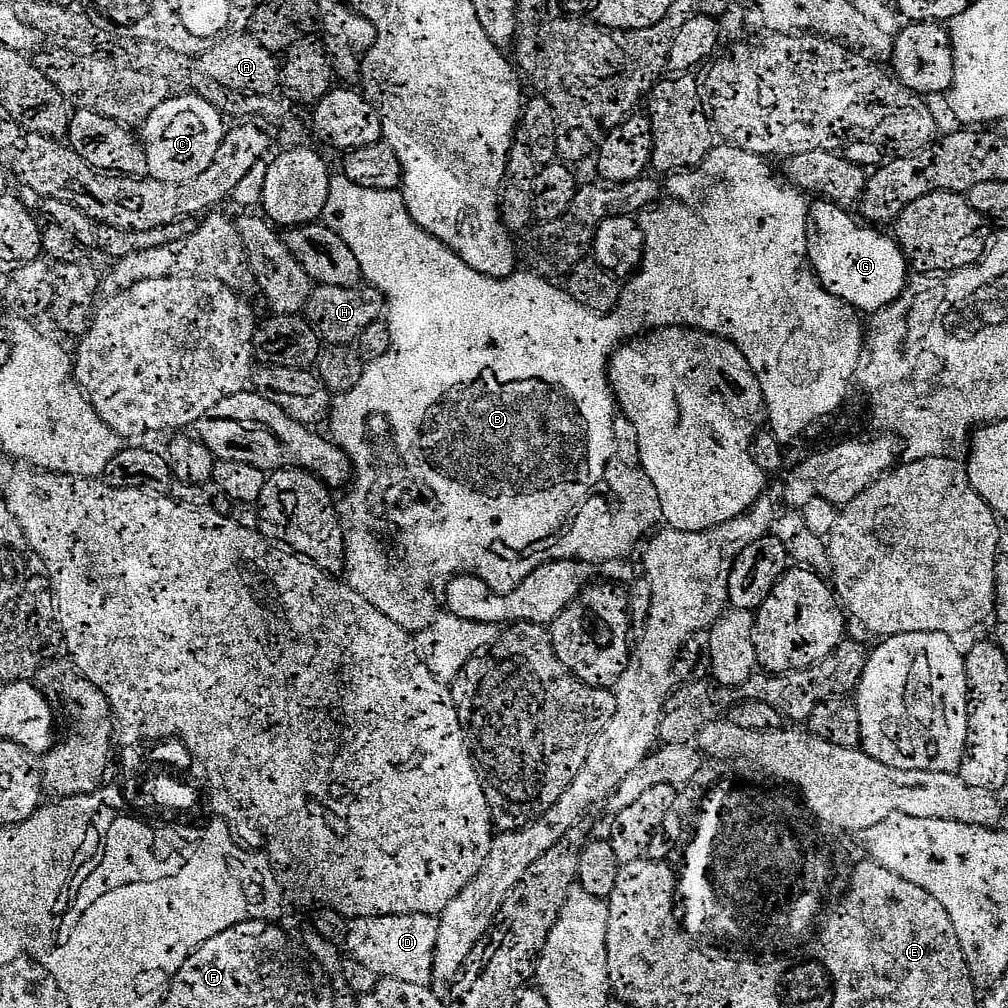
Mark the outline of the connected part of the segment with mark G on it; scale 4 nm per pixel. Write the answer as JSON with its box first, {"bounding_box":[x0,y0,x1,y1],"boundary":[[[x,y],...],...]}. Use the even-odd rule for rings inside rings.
{"bounding_box":[806,203,910,314],"boundary":[[[813,203],[810,208],[810,235],[806,257],[812,271],[816,273],[816,279],[830,294],[834,294],[839,300],[844,300],[861,313],[865,312],[864,314],[881,311],[889,304],[899,301],[904,283],[908,280],[908,274],[910,275],[910,267],[897,241],[891,235],[883,236],[880,233],[883,231],[861,222],[855,215],[852,217],[848,213],[851,211],[845,210],[839,204],[816,203]]]}

